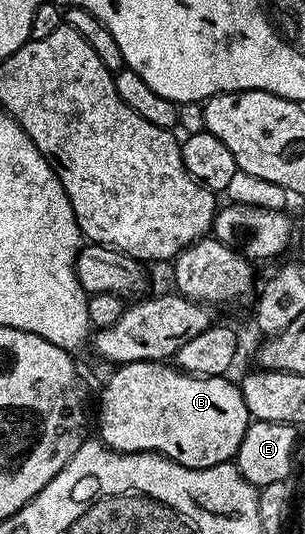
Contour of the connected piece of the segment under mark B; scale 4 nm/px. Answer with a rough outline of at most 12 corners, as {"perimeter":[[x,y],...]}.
{"perimeter":[[118,365],[100,441],[196,470],[236,459],[236,381]]}

